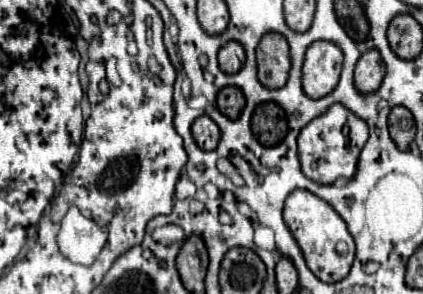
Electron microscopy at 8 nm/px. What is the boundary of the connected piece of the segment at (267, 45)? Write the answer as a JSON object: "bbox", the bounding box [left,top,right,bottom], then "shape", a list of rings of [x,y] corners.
{"bbox":[257,33,289,89],"shape":[[[281,33],[263,35],[257,47],[257,65],[259,65],[259,81],[277,89],[283,87],[289,75],[289,43]]]}

